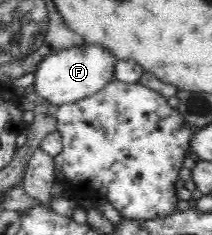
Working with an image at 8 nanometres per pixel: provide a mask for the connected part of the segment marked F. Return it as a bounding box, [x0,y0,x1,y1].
[33,42,118,107]

